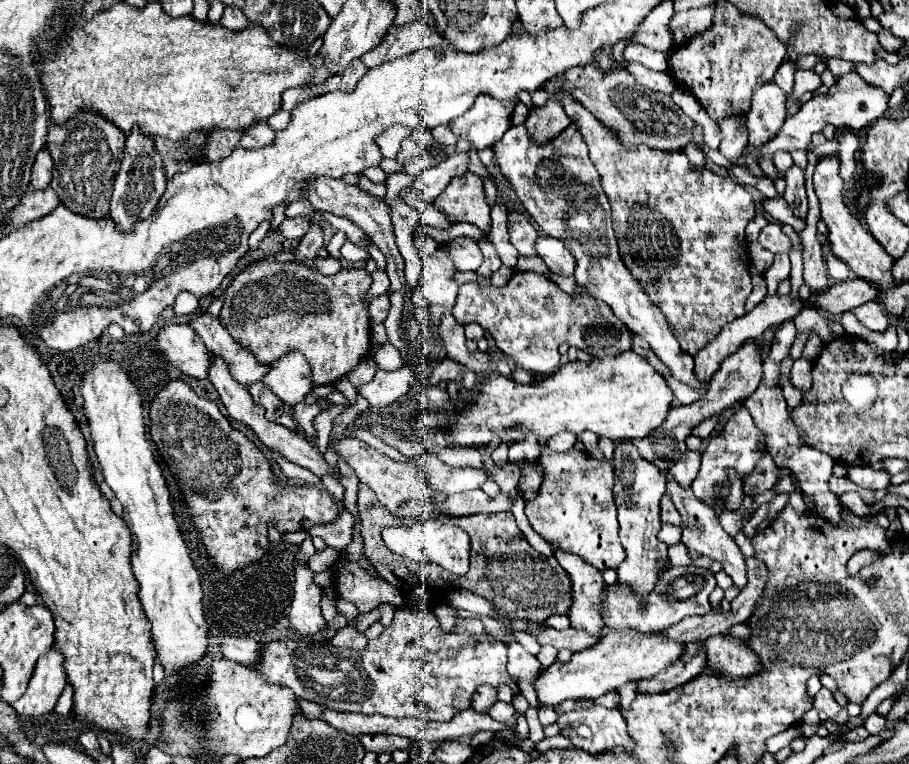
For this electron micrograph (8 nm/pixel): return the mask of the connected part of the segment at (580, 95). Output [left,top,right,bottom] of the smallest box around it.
[544,67,696,151]

